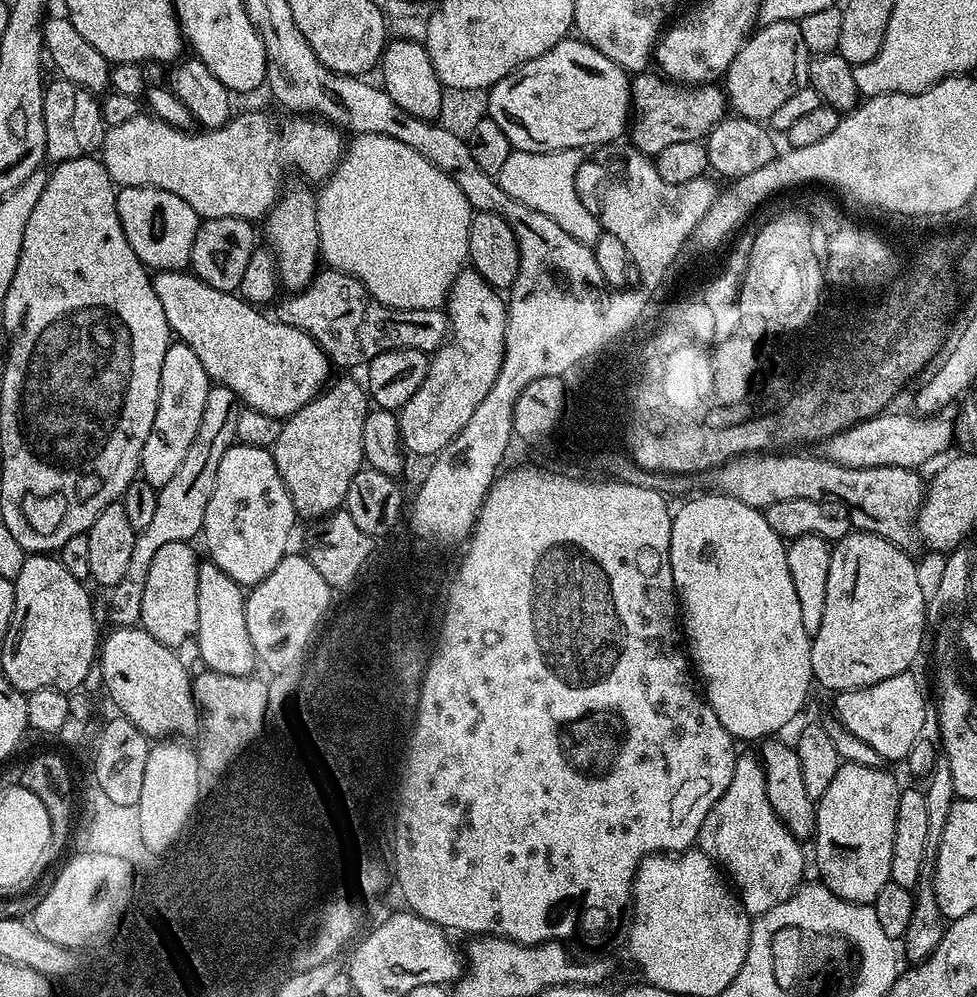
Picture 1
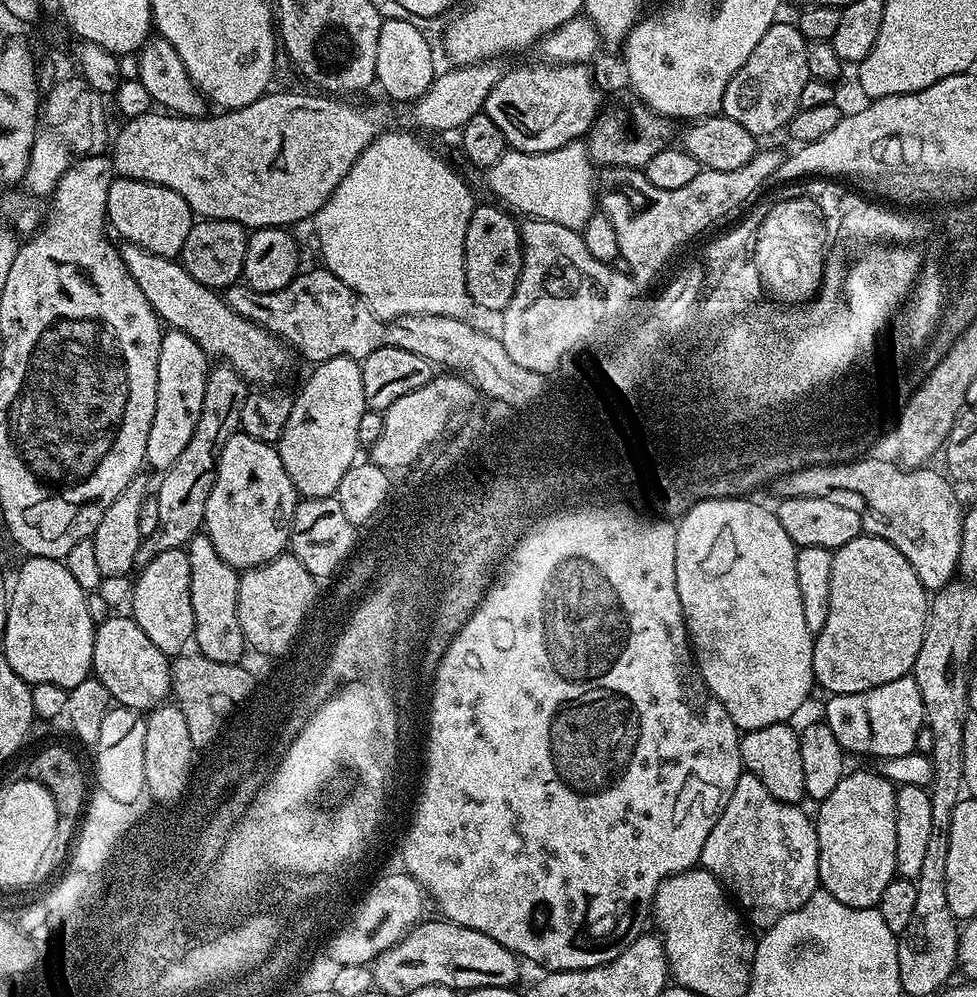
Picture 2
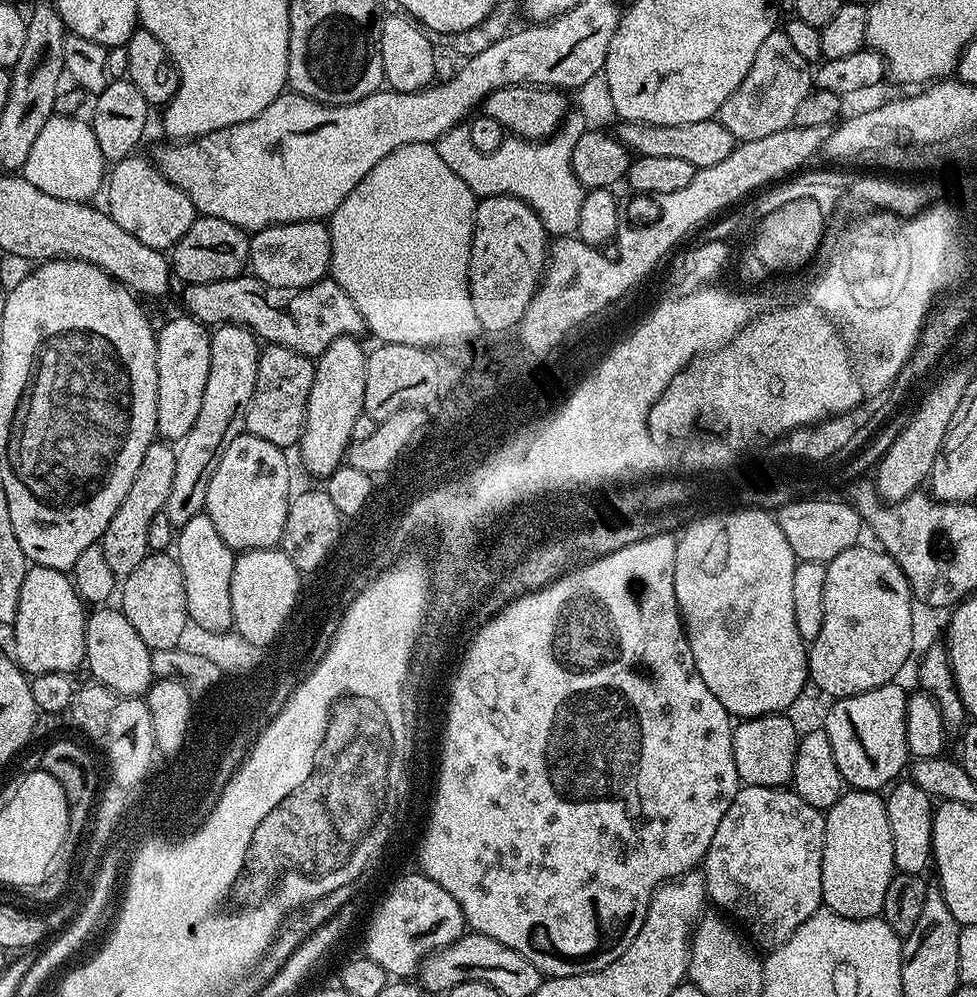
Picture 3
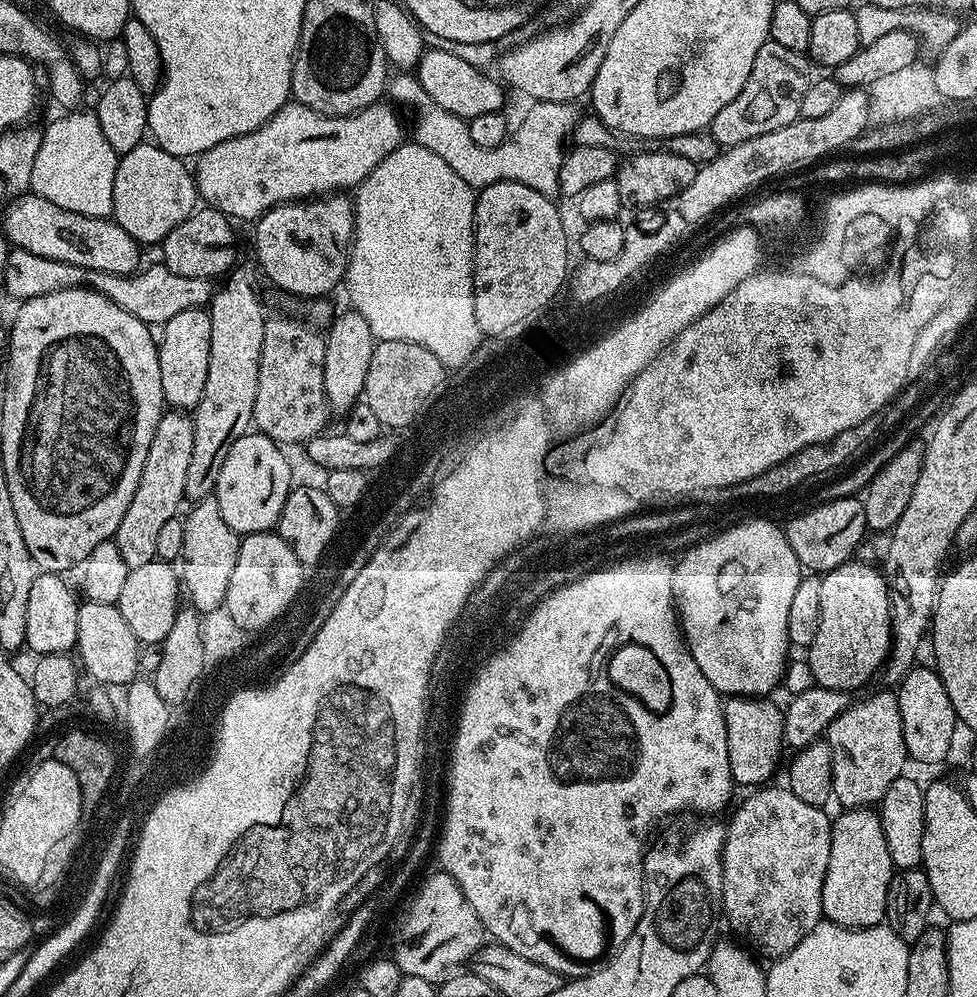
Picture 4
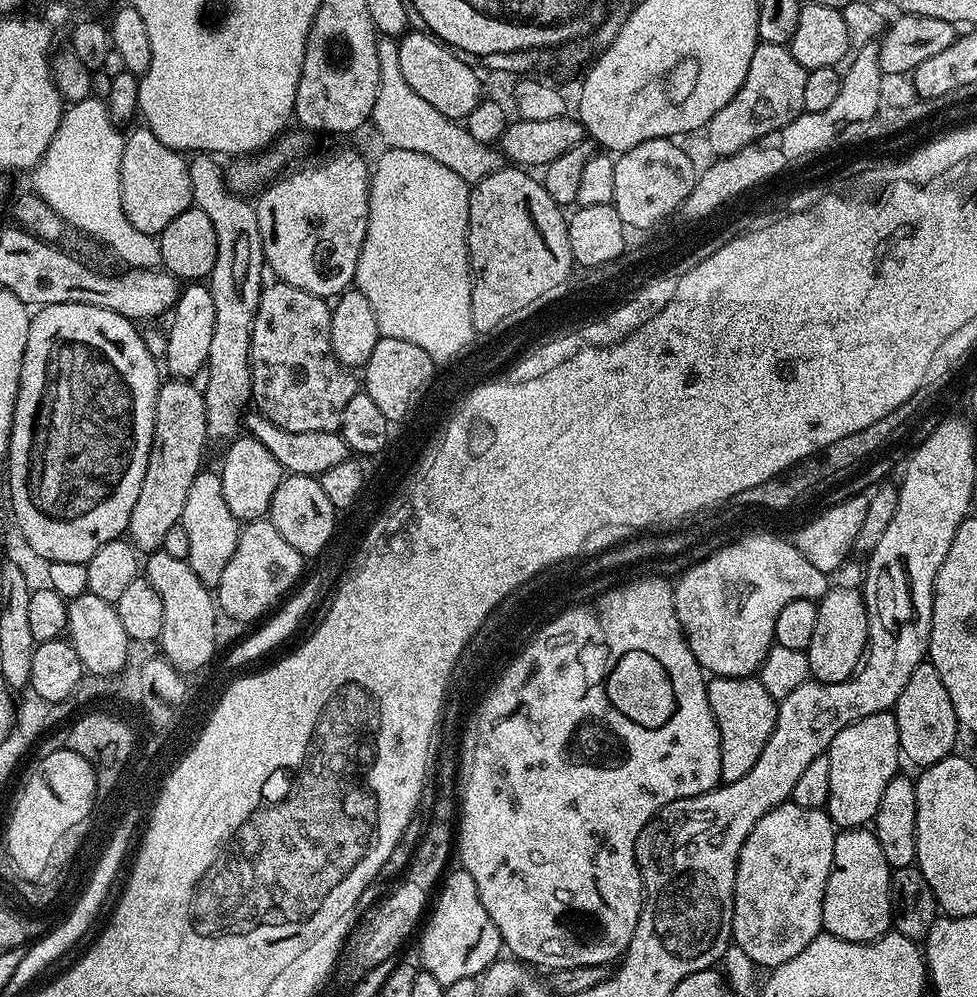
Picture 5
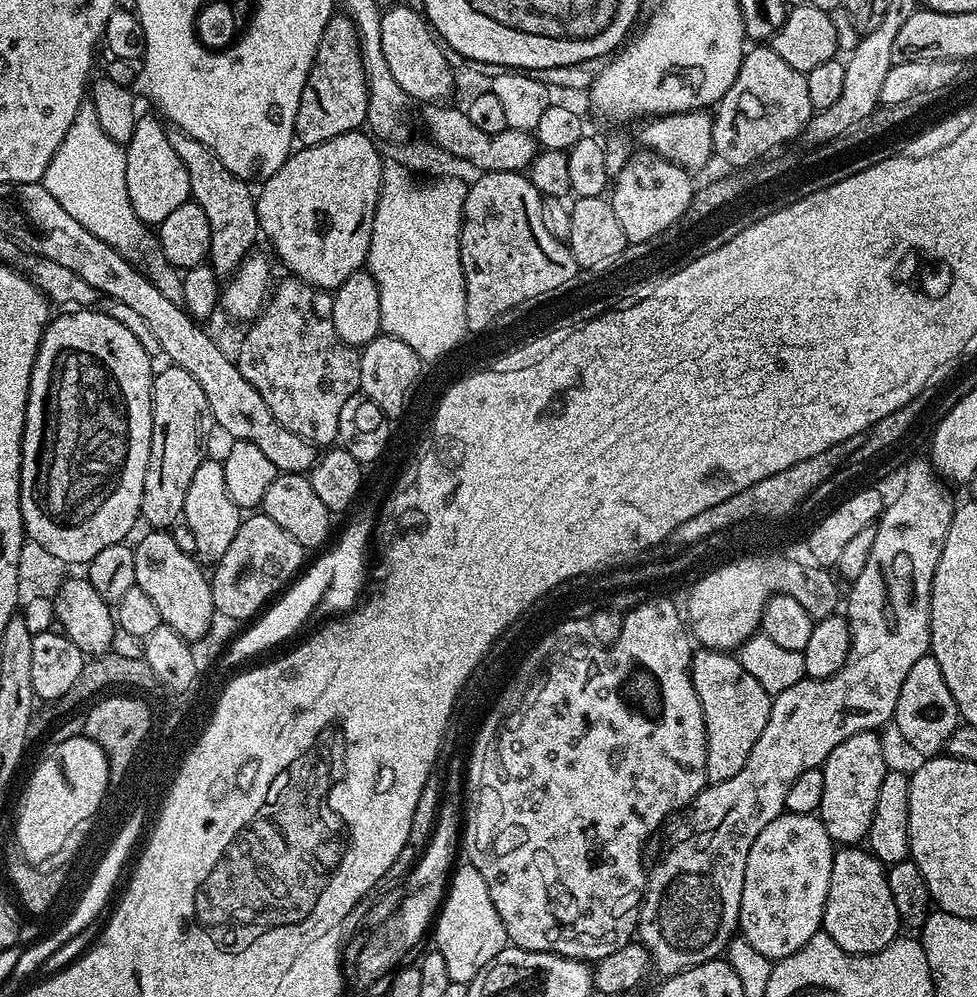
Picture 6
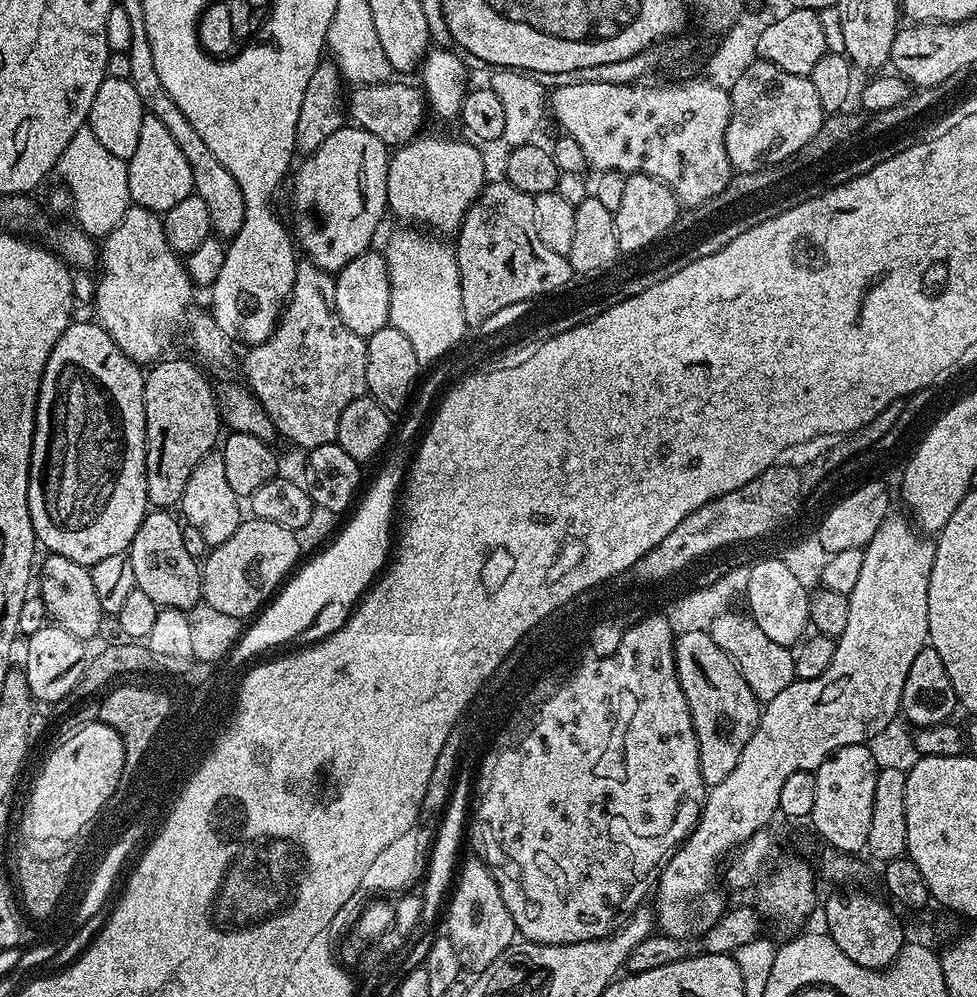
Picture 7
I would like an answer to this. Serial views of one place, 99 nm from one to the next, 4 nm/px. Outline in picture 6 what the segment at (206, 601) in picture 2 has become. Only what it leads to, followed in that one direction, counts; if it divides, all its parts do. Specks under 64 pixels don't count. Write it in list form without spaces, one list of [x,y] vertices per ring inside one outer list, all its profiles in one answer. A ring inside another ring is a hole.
[[[205,458],[190,482],[190,490],[186,490],[186,502],[182,517],[183,523],[188,524],[190,531],[194,534],[197,561],[208,566],[215,565],[216,561],[222,558],[222,554],[226,554],[230,542],[234,542],[234,534],[238,534],[241,519],[242,509],[232,501],[226,490],[226,474],[223,463],[219,459]]]

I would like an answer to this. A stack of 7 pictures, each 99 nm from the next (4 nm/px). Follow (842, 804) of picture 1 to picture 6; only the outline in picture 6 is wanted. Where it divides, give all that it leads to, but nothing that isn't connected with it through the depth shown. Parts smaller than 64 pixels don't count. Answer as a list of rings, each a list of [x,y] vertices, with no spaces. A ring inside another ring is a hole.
[[[837,847],[832,857],[823,932],[834,938],[842,950],[855,956],[869,956],[890,946],[890,942],[901,935],[900,928],[902,921],[890,894],[885,865],[863,847]]]

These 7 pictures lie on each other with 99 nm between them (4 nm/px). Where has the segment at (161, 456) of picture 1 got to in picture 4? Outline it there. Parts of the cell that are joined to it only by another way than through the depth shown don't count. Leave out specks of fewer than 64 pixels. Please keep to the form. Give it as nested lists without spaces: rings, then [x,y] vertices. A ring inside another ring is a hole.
[[[204,308],[182,310],[170,322],[162,325],[164,337],[159,337],[158,370],[162,370],[162,394],[165,405],[172,410],[194,410],[202,398],[202,390],[206,390],[206,370],[210,370],[210,314]]]

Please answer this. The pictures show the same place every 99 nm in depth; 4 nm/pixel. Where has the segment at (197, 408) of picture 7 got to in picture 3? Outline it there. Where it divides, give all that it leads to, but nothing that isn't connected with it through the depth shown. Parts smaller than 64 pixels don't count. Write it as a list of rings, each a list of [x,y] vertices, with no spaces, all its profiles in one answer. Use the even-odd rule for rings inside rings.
[[[153,442],[146,450],[146,455],[142,457],[142,466],[138,466],[138,474],[134,474],[130,494],[122,498],[118,514],[110,518],[110,526],[106,526],[100,545],[106,554],[110,570],[114,570],[117,578],[130,575],[150,555],[150,522],[154,522],[154,514],[162,512],[166,506],[166,498],[170,498],[170,486],[174,486],[175,466],[176,448],[168,442]]]

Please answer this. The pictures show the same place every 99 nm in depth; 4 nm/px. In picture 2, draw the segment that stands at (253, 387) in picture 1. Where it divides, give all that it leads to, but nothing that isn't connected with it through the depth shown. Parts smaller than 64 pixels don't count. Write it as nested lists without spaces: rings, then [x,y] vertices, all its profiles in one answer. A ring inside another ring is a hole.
[[[127,242],[121,243],[119,250],[122,262],[126,262],[126,270],[134,282],[138,282],[142,294],[146,294],[146,302],[150,302],[161,321],[169,329],[190,334],[205,355],[224,358],[223,361],[250,384],[270,382],[281,368],[287,366],[290,352],[279,338],[230,310],[223,295],[217,289],[202,286],[202,282],[190,278],[179,259],[150,254],[142,250],[142,246]]]

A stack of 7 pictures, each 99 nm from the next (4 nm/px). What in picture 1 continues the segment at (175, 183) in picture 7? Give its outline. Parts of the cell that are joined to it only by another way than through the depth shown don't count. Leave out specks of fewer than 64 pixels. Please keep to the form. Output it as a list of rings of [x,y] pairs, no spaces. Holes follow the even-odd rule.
[[[130,186],[116,193],[116,213],[122,222],[126,242],[138,254],[138,258],[149,269],[175,272],[184,270],[192,263],[194,234],[198,234],[202,217],[182,202],[178,194],[154,186]]]

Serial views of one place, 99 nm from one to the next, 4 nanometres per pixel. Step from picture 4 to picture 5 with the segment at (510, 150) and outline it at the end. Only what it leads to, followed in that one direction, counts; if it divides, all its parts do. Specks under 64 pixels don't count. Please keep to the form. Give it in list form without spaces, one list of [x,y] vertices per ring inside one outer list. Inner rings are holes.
[[[380,36],[376,45],[380,63],[380,89],[370,124],[371,127],[376,127],[376,132],[385,140],[385,145],[388,148],[426,154],[426,158],[434,158],[434,162],[442,162],[442,166],[454,170],[454,174],[458,174],[458,178],[462,178],[470,186],[477,184],[491,172],[497,172],[502,167],[502,156],[495,147],[474,142],[463,123],[446,118],[446,114],[438,114],[438,110],[434,110],[430,102],[418,98],[418,94],[410,90],[398,66],[397,41],[390,36]]]

